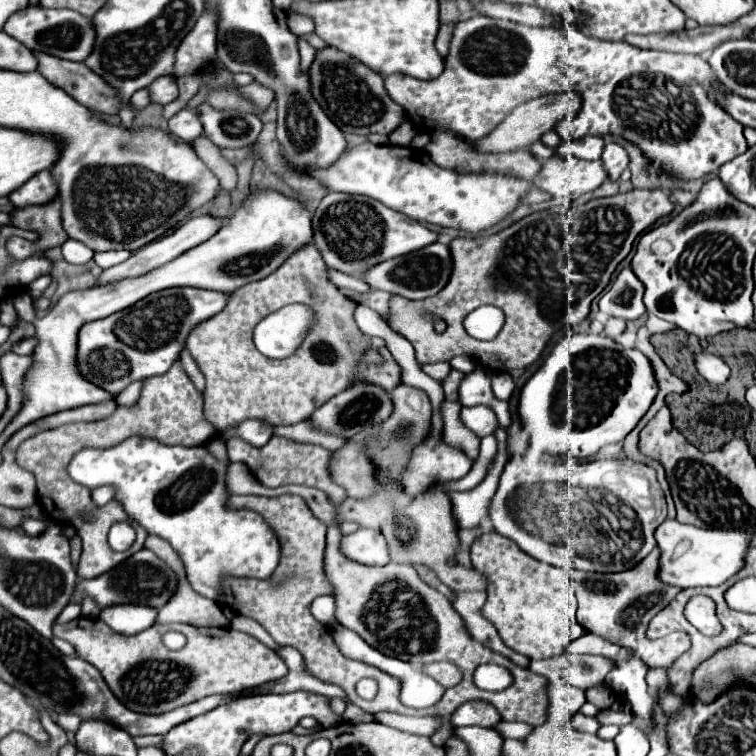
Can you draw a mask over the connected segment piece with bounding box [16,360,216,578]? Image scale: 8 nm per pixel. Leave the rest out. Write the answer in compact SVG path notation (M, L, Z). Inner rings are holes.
M178 360L166 374L144 380L144 388L142 388L142 394L136 404L118 406L114 410L114 414L110 414L104 420L64 424L60 428L40 432L40 434L24 440L18 446L16 462L20 468L34 474L34 478L38 482L38 496L40 496L42 506L46 506L46 514L50 518L54 518L56 522L60 522L60 518L62 518L78 530L78 534L84 542L84 554L80 556L76 572L80 578L94 578L94 576L108 572L110 568L114 568L116 564L120 564L122 560L126 560L128 556L138 552L140 548L144 548L144 540L148 534L146 534L146 530L142 530L140 524L136 524L134 520L130 522L130 518L126 516L126 512L120 508L118 502L112 500L104 508L94 506L94 502L90 498L90 490L72 482L70 476L66 474L66 466L68 466L70 458L82 448L110 448L110 446L120 444L128 436L156 438L164 444L200 446L206 440L210 440L210 436L214 432L216 432L214 426L210 422L206 422L202 416L202 396L198 394L194 384L184 374L180 360ZM116 522L128 522L136 530L136 542L126 552L114 552L108 546L108 530Z

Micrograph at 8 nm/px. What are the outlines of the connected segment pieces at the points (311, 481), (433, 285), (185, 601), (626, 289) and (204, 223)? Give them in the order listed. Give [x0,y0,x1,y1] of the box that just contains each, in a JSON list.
[[226,436,346,502],[364,242,452,300],[156,580,230,628],[598,268,646,320],[98,214,226,284]]

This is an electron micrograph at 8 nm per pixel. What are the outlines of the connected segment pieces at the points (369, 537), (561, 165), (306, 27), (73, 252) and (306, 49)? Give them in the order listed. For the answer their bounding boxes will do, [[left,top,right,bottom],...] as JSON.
[[340,528,390,566],[532,156,608,198],[287,13,314,37],[62,238,94,266],[298,38,316,72]]

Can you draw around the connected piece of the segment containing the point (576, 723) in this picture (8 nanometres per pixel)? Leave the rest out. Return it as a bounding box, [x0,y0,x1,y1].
[570,714,600,734]

